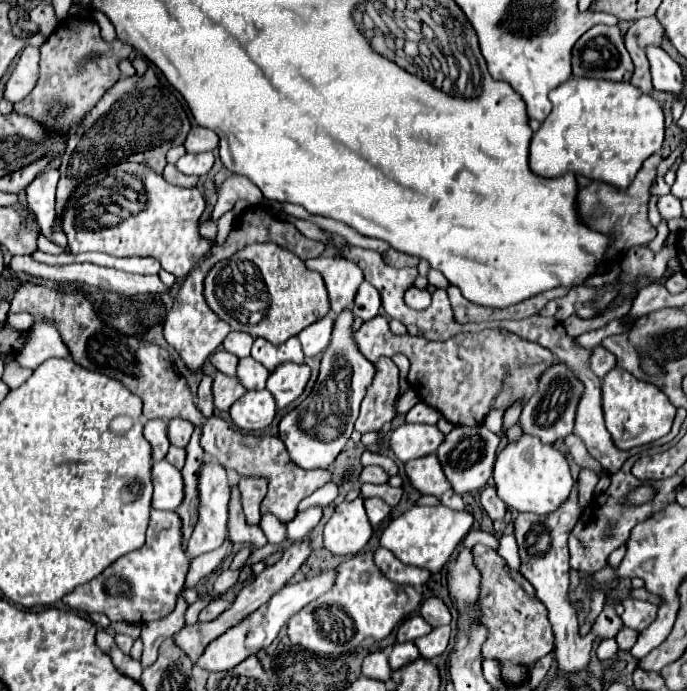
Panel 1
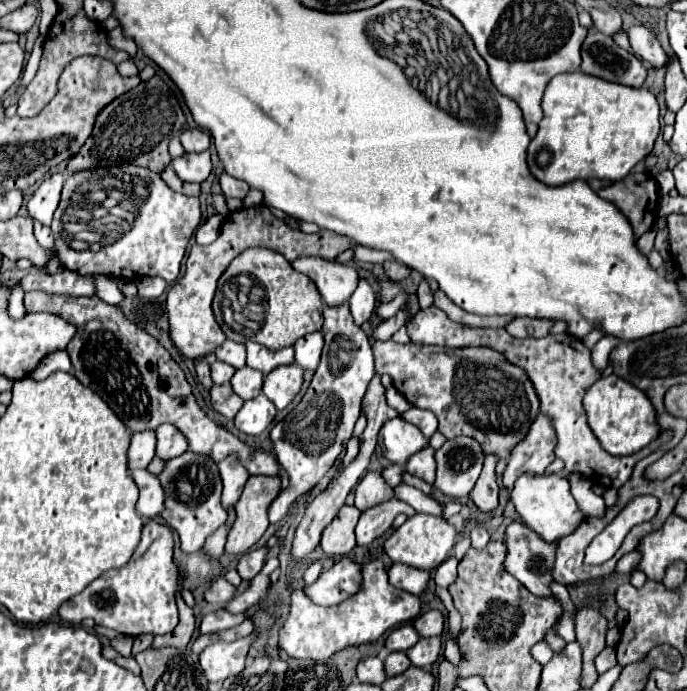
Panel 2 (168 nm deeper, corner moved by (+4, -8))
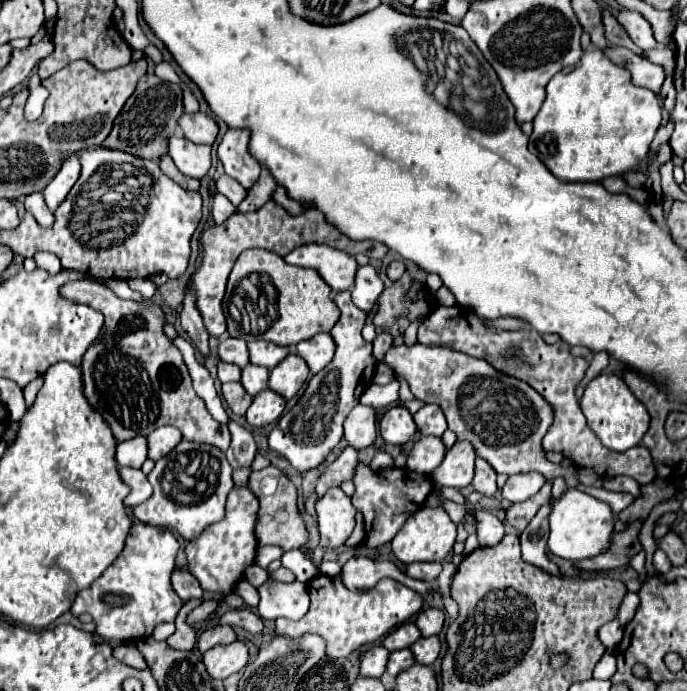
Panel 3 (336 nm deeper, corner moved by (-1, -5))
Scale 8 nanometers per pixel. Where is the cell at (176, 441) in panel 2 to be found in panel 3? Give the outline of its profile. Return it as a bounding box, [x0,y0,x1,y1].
[148,425,182,461]

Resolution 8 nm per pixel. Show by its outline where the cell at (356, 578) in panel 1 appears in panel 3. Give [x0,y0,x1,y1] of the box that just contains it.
[276,575,422,659]

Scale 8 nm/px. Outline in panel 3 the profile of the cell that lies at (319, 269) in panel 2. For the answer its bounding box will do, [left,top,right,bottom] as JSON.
[284,245,358,293]

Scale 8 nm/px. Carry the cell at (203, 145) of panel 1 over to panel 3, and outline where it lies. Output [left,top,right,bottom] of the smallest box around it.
[180,113,218,145]

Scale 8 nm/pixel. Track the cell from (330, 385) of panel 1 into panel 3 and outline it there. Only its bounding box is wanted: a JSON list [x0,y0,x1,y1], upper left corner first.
[268,291,376,473]

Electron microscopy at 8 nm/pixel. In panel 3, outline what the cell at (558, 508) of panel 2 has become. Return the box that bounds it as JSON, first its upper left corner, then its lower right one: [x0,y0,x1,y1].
[548,489,614,561]

